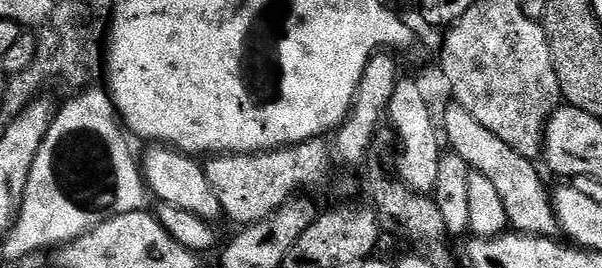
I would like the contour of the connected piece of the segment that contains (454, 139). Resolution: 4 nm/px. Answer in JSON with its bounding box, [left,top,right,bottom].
[442,103,558,237]

